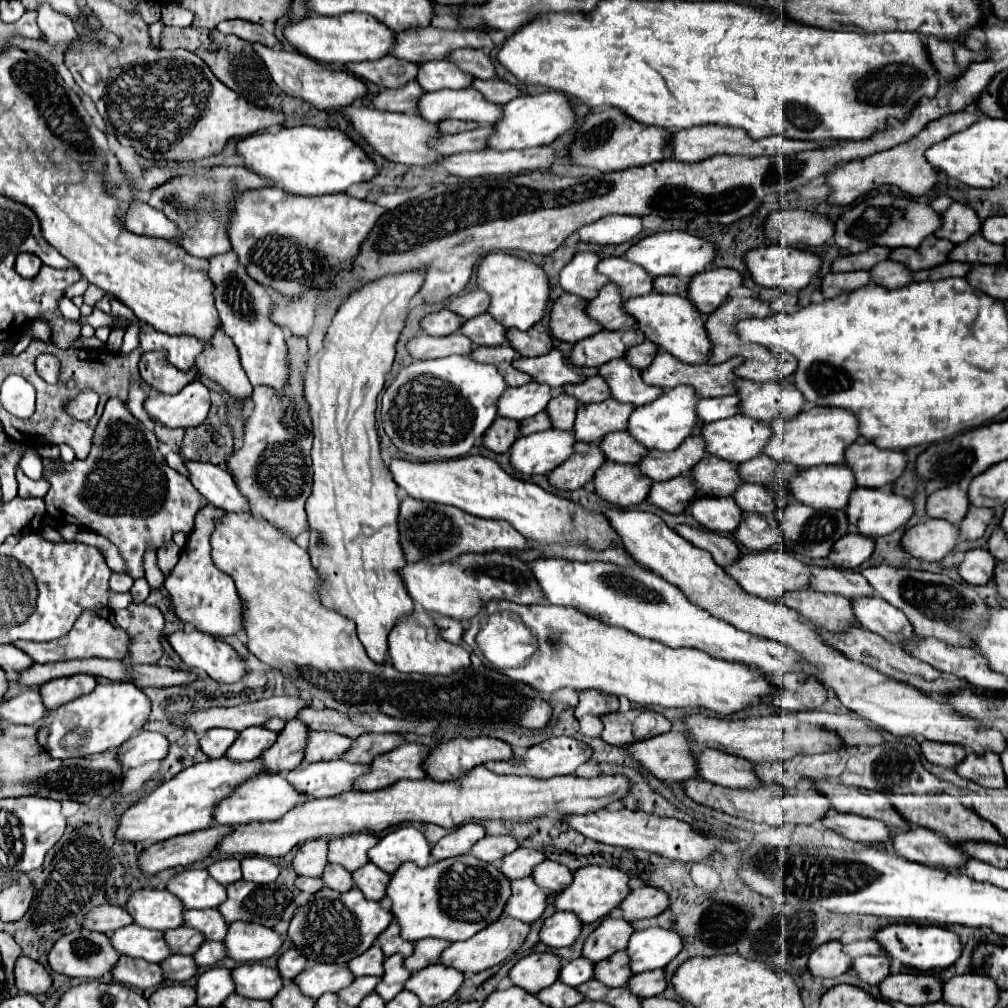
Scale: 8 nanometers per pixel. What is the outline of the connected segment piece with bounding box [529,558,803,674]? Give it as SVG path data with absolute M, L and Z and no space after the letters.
M539 558L539 560L531 562L529 568L541 586L545 600L551 604L573 606L575 610L581 610L583 614L587 614L591 618L597 618L597 620L611 624L611 626L621 626L641 638L657 640L669 648L681 648L681 646L697 648L697 650L703 650L715 658L755 666L765 674L781 670L783 666L791 672L803 672L801 660L797 658L797 654L791 648L781 646L781 642L773 642L773 640L753 636L749 632L741 632L735 626L731 626L729 622L723 622L715 616L711 616L703 608L691 604L685 598L685 594L681 594L681 590L677 590L677 586L671 586L669 582L665 582L663 578L659 578L657 574L653 574L641 566L617 566L617 564L609 564L609 562L571 562L571 560L561 560L561 558Z

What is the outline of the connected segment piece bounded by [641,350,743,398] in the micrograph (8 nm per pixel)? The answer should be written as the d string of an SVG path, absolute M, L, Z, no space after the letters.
M659 350L653 358L653 364L641 370L641 376L649 386L673 388L685 384L685 386L693 386L699 398L715 398L715 396L729 396L737 392L737 388L733 386L733 368L739 364L743 364L743 358L729 358L729 362L721 362L721 364L683 364L677 358L673 358L669 352Z

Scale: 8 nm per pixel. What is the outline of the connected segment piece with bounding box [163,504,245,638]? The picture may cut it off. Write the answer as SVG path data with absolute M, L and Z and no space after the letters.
M207 504L205 508L199 510L195 518L193 534L189 534L189 542L181 550L181 558L177 566L169 572L163 584L167 592L171 594L175 614L183 622L193 624L197 630L217 638L237 634L243 628L243 614L245 614L245 604L241 602L241 596L237 594L233 578L221 572L211 560L209 538L211 538L211 532L215 530L215 522L221 520L221 516L225 516L225 512L221 508L215 508L213 504Z

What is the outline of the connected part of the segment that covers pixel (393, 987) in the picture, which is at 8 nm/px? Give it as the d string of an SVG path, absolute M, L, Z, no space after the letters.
M393 954L389 958L385 958L385 966L383 966L383 978L381 982L377 984L377 994L389 1002L393 1000L401 990L403 990L403 984L405 980L411 976L409 970L405 970L403 966L403 956L401 954Z

